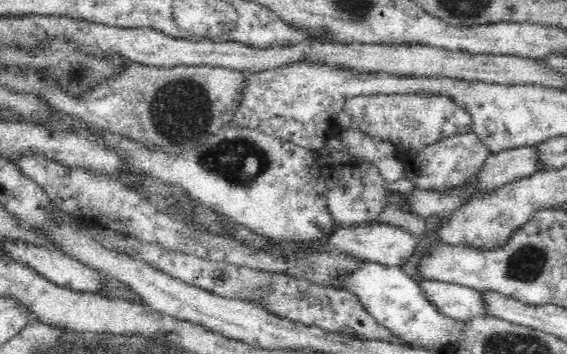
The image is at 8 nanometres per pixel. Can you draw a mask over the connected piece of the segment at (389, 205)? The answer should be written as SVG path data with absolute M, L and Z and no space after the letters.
M389 191L384 197L384 205L377 223L396 226L418 238L425 233L424 222L425 219L419 213L412 211L412 204L406 194Z

